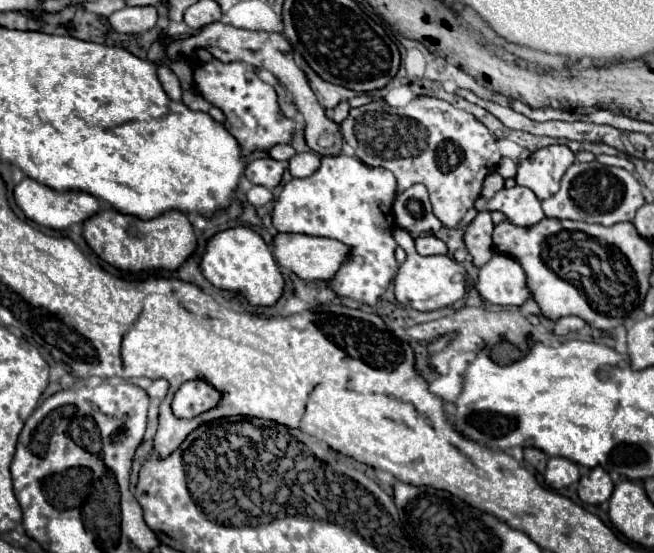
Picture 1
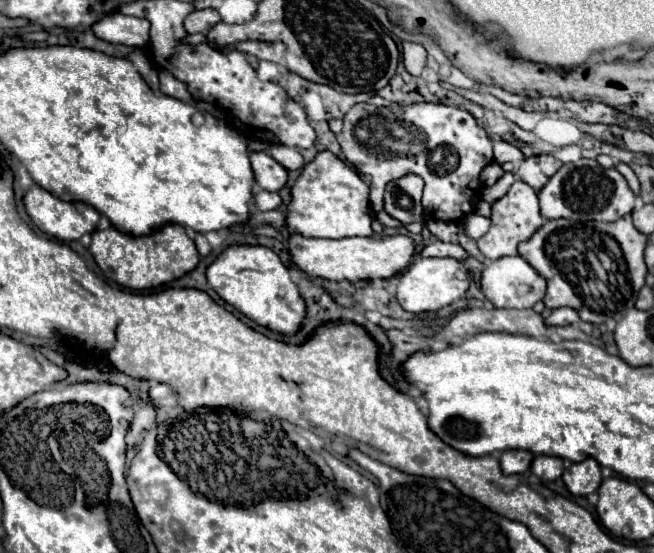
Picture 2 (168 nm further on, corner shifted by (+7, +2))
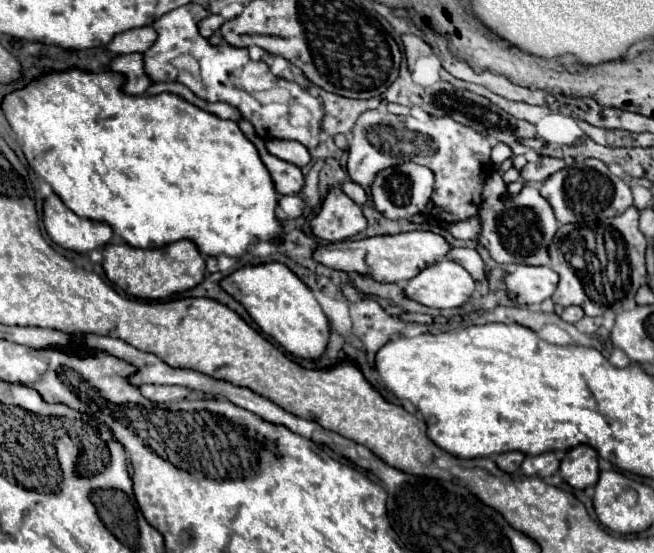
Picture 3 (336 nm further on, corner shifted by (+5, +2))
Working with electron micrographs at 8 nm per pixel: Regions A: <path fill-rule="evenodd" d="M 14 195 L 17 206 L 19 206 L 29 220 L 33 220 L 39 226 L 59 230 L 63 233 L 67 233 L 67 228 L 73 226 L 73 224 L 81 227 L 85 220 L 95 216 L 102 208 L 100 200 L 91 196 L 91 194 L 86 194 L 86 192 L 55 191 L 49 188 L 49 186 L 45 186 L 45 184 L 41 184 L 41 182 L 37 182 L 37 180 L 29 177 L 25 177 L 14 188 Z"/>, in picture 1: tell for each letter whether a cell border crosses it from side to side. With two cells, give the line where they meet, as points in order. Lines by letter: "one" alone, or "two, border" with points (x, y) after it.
A: one

